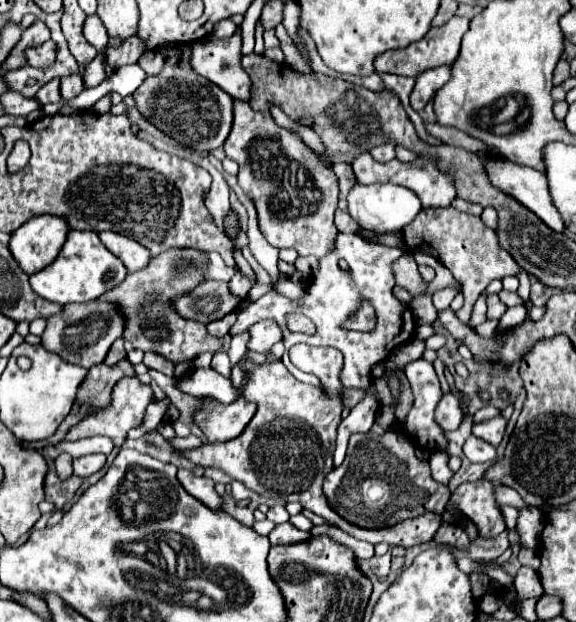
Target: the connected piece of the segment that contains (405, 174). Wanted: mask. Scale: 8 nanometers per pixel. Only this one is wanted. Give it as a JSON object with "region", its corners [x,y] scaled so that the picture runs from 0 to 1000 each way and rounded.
{"region":[[[630,244],[616,254],[616,260],[609,260],[613,267],[613,277],[620,283],[620,293],[627,296],[651,296],[651,293],[682,293],[682,296],[693,296],[693,299],[703,299],[710,305],[717,305],[734,334],[762,334],[762,331],[783,331],[783,325],[793,318],[793,309],[790,309],[790,299],[786,299],[786,283],[769,277],[762,270],[762,264],[755,260],[755,254],[745,254],[745,251],[724,251],[717,260],[693,260],[693,257],[679,257],[679,260],[651,260],[644,254],[641,244]]]}

